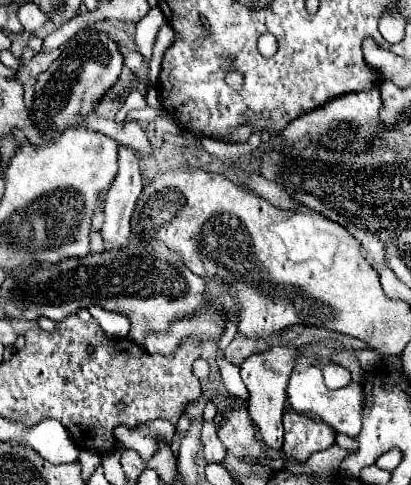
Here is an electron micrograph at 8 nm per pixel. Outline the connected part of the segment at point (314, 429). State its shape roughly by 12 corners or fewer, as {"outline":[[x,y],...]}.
{"outline":[[285,412],[283,454],[305,462],[335,444],[321,420]]}

